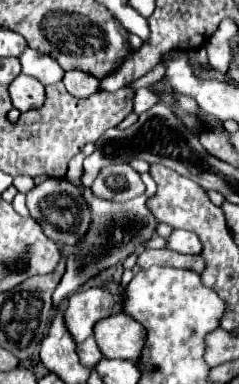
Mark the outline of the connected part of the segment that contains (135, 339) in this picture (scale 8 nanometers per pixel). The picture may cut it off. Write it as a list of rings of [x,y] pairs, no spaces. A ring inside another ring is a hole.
[[[118,312],[94,326],[94,338],[106,358],[136,362],[146,342],[146,330],[130,316]]]

